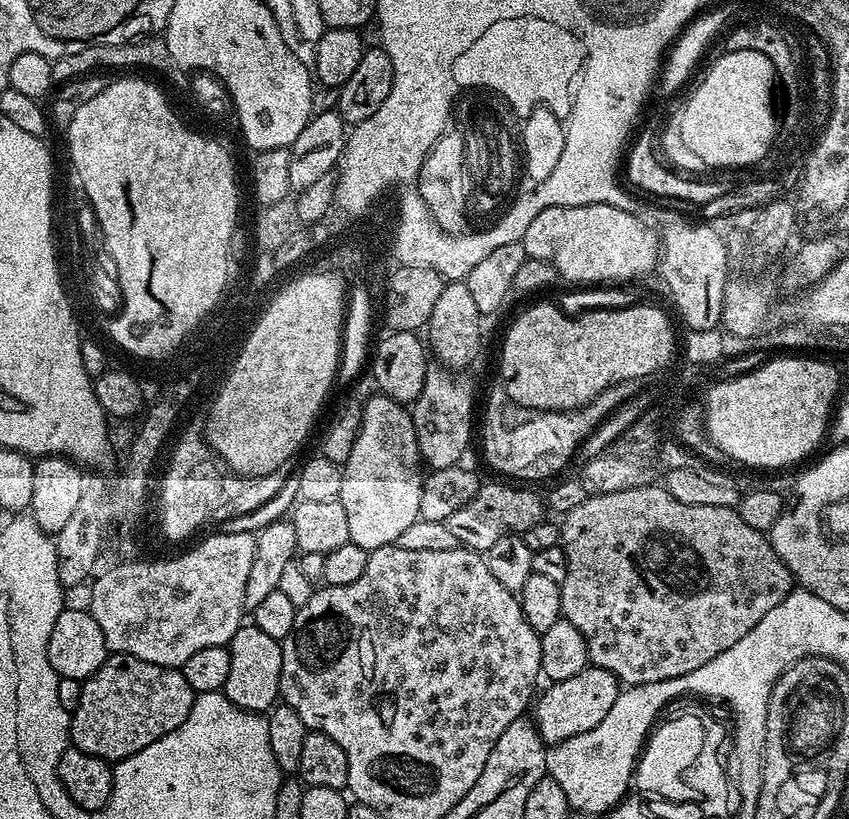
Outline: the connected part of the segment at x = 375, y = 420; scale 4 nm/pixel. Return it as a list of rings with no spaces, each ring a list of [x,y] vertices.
[[[375,394],[364,400],[364,417],[360,423],[360,433],[354,442],[354,450],[350,450],[350,458],[342,466],[342,490],[339,502],[342,510],[346,510],[346,519],[350,526],[351,543],[362,546],[362,550],[373,552],[387,544],[396,543],[398,534],[410,526],[410,522],[420,519],[420,503],[422,502],[422,486],[424,476],[418,442],[414,434],[411,411],[397,400],[389,396]]]

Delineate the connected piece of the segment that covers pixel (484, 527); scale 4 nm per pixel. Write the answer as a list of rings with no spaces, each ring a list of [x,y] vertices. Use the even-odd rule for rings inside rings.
[[[500,482],[504,484],[481,483],[480,489],[462,506],[462,510],[450,514],[447,526],[453,532],[454,538],[465,548],[471,548],[478,553],[486,553],[498,538],[513,534],[523,534],[530,530],[530,526],[541,523],[545,519],[546,504],[531,492],[531,487],[517,486],[512,482]],[[516,487],[516,488],[515,488]]]

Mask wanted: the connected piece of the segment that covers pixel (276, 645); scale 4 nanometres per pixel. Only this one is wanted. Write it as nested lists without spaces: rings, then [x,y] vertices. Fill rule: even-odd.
[[[248,622],[234,634],[231,644],[227,645],[230,654],[230,675],[222,689],[224,696],[242,710],[261,714],[267,713],[277,703],[280,696],[280,675],[282,674],[281,641],[275,636],[258,630]]]

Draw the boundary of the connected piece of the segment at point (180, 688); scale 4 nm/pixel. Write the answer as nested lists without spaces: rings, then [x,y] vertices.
[[[113,652],[96,673],[81,683],[78,710],[70,716],[70,740],[78,750],[109,762],[119,762],[138,754],[162,734],[178,730],[190,714],[196,693],[183,671],[163,668],[130,654]]]

